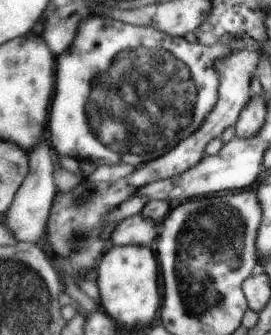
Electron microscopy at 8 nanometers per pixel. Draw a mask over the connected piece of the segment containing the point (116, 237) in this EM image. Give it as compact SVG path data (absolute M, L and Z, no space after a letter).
M141 213L122 219L114 226L110 243L113 245L151 246L158 236L156 222Z

